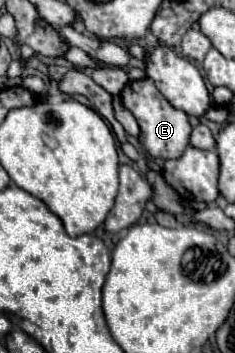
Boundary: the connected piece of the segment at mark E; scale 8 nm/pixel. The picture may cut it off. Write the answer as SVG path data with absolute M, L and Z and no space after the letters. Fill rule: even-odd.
M149 77L139 79L139 81L129 81L121 91L121 103L123 103L123 107L127 107L135 115L135 119L141 127L141 133L143 133L139 141L143 143L145 151L151 157L179 159L183 155L183 151L189 145L189 135L191 135L189 117L183 111L173 109L167 103L167 99L157 91L155 83Z

